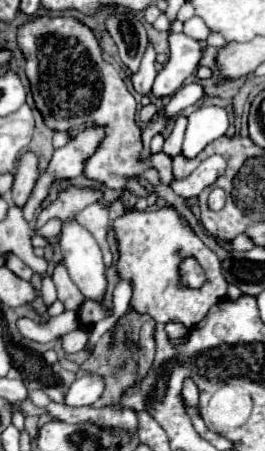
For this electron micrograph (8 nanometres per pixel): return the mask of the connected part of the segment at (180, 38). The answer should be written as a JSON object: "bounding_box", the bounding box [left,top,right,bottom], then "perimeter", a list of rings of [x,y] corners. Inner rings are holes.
{"bounding_box":[153,31,203,99],"perimeter":[[[169,31],[169,47],[171,47],[169,61],[159,71],[153,85],[153,95],[157,99],[171,97],[177,89],[181,89],[187,77],[195,73],[203,53],[199,41],[187,37],[185,33],[175,33],[175,31]]]}

